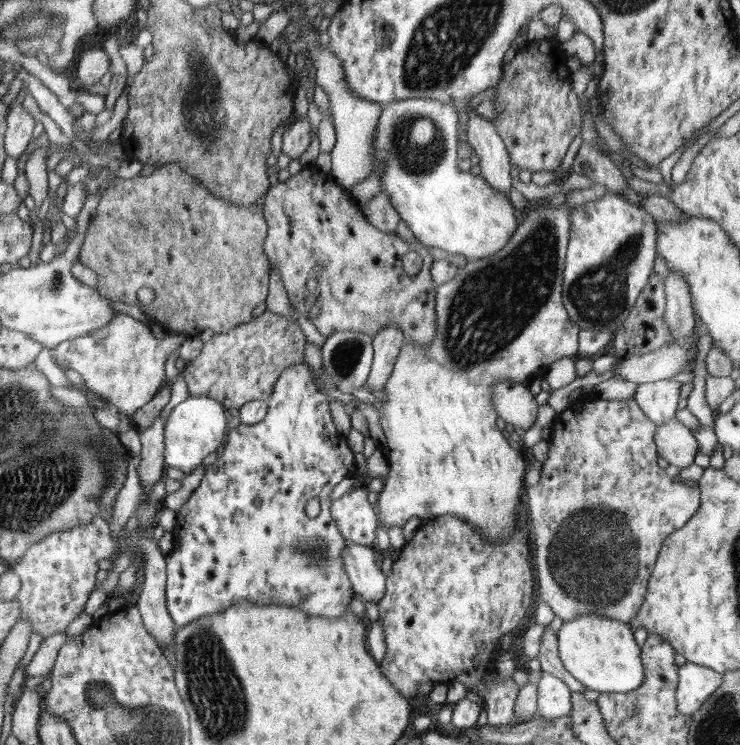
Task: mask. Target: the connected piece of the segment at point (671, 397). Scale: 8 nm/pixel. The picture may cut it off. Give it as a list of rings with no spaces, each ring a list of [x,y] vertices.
[[[673,380],[645,382],[637,386],[635,402],[655,426],[663,426],[663,422],[675,416],[675,406],[679,402],[679,388],[681,384]]]

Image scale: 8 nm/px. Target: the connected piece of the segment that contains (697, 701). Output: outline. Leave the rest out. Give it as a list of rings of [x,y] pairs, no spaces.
[[[685,662],[683,666],[679,666],[677,670],[677,686],[675,686],[675,710],[683,716],[693,716],[697,714],[697,710],[701,710],[703,702],[709,702],[711,694],[721,686],[721,680],[723,676],[705,668],[705,666],[695,666],[695,664],[689,664]]]

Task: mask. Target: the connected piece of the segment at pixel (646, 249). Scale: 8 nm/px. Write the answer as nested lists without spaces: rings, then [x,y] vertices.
[[[607,192],[603,198],[587,204],[575,206],[569,214],[569,244],[565,254],[563,266],[563,306],[567,316],[579,330],[593,330],[593,332],[615,332],[629,316],[631,308],[639,292],[647,286],[647,278],[653,274],[653,258],[657,254],[655,248],[657,240],[657,224],[655,220],[641,210],[641,206],[625,202],[621,196]]]

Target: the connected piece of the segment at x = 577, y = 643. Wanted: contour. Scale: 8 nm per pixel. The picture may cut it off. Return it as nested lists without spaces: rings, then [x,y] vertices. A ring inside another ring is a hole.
[[[577,616],[569,622],[563,622],[559,628],[557,650],[565,672],[575,682],[583,684],[587,692],[629,694],[631,690],[637,690],[645,680],[641,648],[637,648],[633,630],[625,622],[609,620],[605,616]]]

